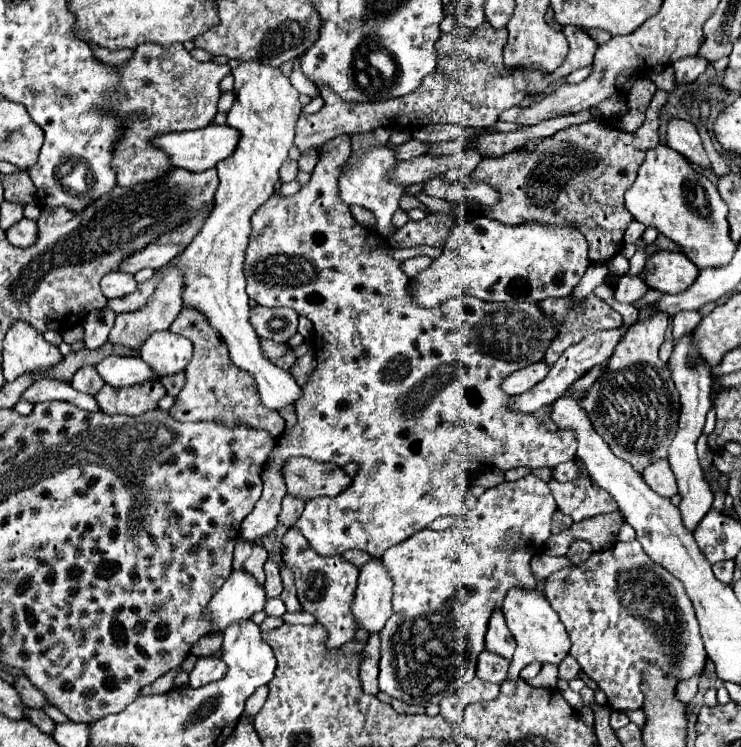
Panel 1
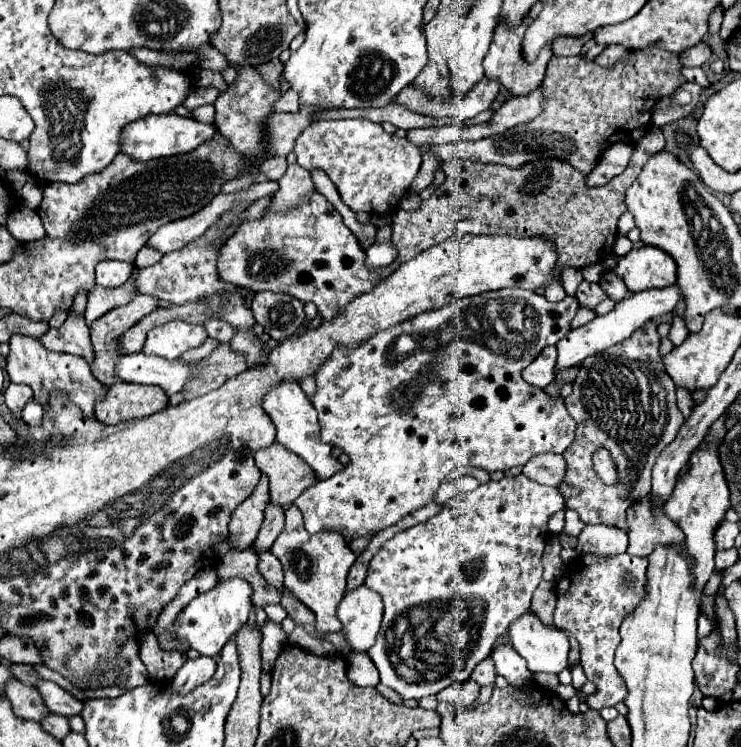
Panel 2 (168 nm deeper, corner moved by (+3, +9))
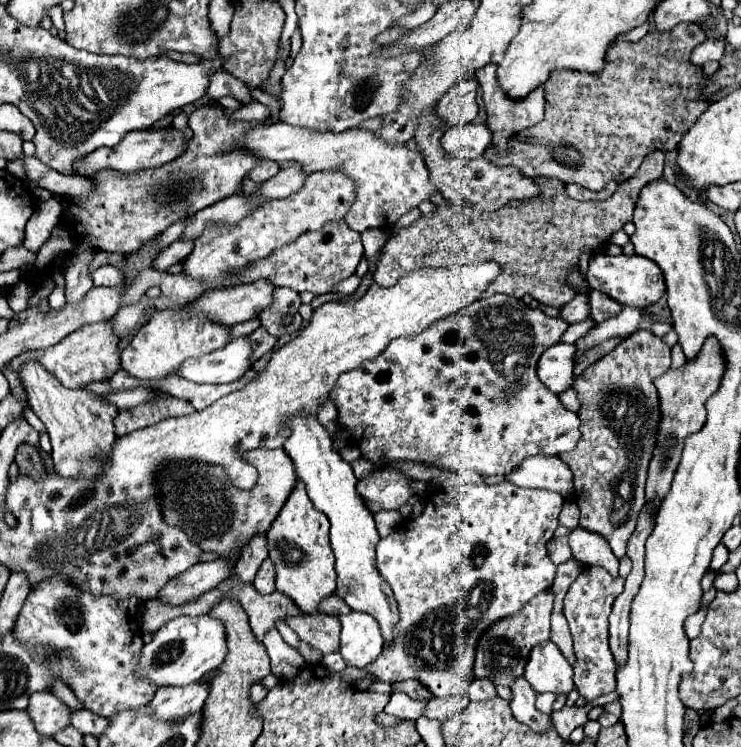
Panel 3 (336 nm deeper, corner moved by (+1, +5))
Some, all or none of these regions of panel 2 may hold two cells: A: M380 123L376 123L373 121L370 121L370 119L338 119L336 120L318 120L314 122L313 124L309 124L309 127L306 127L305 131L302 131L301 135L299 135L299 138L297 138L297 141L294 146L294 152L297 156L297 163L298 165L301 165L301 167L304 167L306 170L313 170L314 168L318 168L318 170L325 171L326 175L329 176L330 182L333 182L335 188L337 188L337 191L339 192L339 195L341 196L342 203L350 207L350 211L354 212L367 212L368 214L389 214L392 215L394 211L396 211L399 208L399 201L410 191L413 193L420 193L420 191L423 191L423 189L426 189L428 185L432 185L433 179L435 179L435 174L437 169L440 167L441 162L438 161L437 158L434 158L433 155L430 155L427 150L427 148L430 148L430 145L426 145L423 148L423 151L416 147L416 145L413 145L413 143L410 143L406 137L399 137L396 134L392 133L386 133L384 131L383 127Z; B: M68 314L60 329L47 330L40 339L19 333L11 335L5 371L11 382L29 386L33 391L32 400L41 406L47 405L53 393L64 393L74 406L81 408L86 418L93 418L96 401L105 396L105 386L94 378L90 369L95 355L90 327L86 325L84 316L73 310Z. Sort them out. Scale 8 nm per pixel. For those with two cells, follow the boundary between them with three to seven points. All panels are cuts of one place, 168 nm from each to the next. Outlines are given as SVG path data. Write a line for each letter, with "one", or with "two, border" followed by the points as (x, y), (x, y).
A: two, border (423, 151), (418, 170), (408, 187), (409, 190)
B: two, border (39, 339), (47, 348), (77, 354), (90, 365)

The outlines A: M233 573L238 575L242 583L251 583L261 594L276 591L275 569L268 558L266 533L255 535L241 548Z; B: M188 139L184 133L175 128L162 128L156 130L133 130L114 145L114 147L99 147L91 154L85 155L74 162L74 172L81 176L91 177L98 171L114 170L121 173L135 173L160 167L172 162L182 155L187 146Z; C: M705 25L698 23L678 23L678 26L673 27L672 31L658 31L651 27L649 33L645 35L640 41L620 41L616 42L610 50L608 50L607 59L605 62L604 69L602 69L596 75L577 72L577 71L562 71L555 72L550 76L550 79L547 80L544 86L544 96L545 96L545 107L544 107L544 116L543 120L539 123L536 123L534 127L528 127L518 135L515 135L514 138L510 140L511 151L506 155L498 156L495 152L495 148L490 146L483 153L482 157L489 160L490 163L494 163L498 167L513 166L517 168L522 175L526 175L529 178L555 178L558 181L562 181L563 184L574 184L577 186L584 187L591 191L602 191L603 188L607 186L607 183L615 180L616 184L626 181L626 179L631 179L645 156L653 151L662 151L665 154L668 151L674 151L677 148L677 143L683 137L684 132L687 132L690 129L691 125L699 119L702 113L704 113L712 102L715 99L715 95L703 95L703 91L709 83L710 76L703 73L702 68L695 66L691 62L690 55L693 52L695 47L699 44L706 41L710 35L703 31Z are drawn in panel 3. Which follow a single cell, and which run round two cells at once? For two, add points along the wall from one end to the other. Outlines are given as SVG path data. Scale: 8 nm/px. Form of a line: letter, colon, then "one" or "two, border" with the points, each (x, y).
A: two, border (268, 558), (258, 566), (252, 583)
B: one
C: one

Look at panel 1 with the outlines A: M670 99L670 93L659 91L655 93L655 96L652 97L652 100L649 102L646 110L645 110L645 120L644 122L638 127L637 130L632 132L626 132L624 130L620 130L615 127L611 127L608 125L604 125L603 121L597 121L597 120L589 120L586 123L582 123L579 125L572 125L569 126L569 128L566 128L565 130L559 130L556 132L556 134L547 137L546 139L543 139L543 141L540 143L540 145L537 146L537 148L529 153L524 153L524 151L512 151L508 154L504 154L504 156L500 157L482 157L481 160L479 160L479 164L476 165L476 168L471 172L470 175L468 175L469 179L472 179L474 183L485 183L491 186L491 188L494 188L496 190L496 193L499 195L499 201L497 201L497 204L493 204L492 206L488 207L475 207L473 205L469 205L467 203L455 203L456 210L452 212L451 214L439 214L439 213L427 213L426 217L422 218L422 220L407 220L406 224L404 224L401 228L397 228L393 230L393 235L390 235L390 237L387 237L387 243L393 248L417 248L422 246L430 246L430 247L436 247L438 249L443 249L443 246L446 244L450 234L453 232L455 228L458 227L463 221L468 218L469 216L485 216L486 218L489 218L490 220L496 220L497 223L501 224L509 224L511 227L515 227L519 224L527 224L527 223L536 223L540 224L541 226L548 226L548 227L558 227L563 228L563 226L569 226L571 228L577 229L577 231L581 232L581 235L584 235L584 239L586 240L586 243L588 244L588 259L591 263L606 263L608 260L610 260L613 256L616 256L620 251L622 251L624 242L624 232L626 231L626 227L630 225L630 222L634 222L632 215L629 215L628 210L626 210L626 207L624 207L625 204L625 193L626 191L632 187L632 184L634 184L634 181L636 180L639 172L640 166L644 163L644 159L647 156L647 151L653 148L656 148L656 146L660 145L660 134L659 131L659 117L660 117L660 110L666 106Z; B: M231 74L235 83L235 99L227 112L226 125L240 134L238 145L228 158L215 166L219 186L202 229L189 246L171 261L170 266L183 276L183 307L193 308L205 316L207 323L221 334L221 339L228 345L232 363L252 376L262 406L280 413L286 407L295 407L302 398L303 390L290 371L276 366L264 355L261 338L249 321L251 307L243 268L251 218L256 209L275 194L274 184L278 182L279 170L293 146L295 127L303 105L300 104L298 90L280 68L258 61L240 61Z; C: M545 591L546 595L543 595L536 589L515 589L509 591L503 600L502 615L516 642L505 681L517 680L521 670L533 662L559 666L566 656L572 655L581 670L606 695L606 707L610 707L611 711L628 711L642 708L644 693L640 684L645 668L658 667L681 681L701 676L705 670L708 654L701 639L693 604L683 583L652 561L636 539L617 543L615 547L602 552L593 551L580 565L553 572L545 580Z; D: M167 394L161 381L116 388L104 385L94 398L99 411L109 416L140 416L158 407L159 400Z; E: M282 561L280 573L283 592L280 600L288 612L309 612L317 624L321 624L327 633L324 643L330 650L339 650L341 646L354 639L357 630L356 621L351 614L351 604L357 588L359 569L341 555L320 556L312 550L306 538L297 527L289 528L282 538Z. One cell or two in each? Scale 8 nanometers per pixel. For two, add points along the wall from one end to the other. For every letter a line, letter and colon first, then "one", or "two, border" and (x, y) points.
A: one
B: one
C: two, border (546, 595), (547, 602), (559, 617), (569, 637), (569, 654)
D: one
E: two, border (281, 563), (292, 574), (296, 596), (303, 610)

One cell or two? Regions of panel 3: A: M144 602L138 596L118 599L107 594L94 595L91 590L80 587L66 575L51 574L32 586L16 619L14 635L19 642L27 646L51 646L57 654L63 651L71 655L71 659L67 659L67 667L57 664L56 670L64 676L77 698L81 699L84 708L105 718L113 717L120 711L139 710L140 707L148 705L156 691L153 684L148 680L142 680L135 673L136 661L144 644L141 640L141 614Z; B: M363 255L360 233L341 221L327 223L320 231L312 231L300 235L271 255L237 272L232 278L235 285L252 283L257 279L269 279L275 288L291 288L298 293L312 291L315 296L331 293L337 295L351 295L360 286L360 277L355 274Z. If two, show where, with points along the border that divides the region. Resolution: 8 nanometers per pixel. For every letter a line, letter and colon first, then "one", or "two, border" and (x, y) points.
A: one
B: two, border (354, 274), (336, 283), (330, 291)

